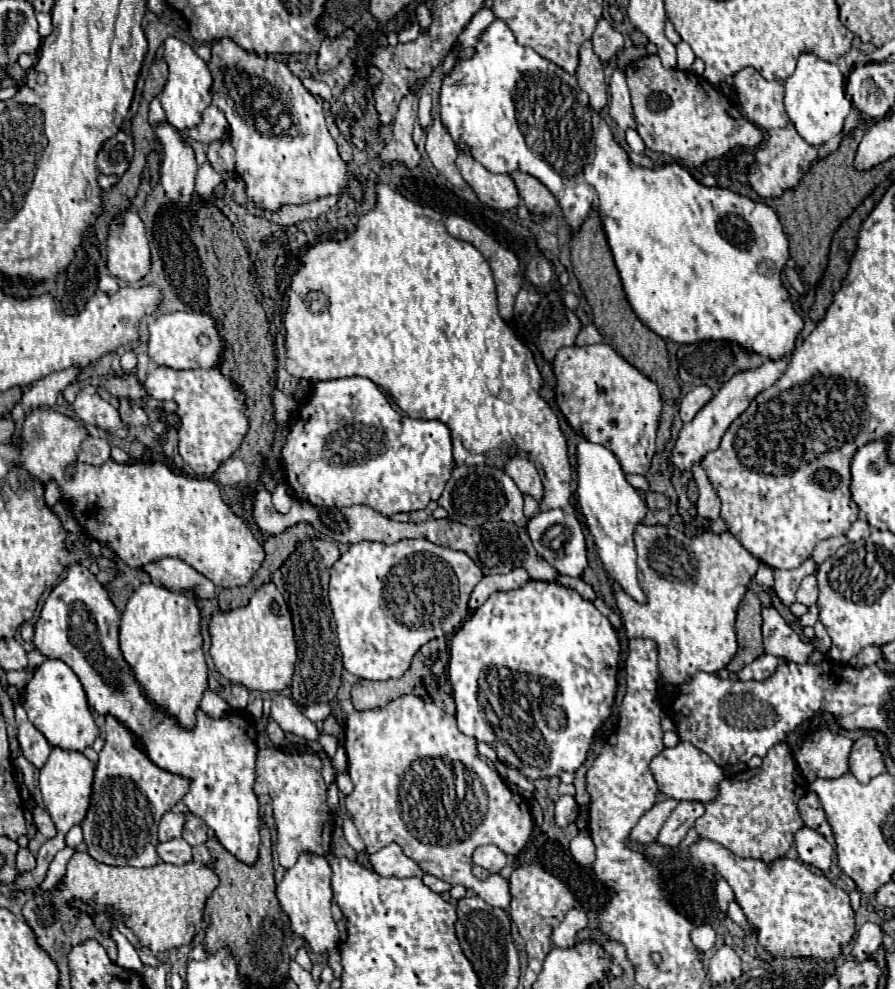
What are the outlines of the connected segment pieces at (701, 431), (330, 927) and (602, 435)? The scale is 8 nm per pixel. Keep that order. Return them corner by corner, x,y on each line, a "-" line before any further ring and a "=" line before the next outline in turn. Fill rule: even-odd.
781,357
777,361
771,361
767,359
761,367
757,369
749,369
749,371
743,371
743,373
737,373
735,377
731,377
715,395
713,399
703,407
699,409
699,413
695,415
695,419
691,423
685,423
681,433
679,433
679,439
675,443
675,449
673,449
673,455
671,455
671,463
673,463
673,469
675,471
691,471
693,463
701,461
709,451
717,449
719,447
719,441
721,437
725,435
725,431
729,429
729,425
749,407
751,399
755,399
761,391
769,389
787,369
789,361
787,357
=
301,853
297,857
297,863
285,871
283,881
277,885
277,899
291,919
291,929
297,935
305,937
313,953
331,951
339,943
339,931
335,921
331,919
331,865
325,855
=
597,343
587,347
573,345
559,349
553,359
553,373
557,379
555,399
559,409
567,417
569,425
589,441
609,447
619,457
625,473
645,475
655,455
655,435
661,415
661,397
657,385
653,381
647,381
643,373
639,373
633,365
623,361
623,357
619,357
619,353
615,353
615,349
611,349
607,343

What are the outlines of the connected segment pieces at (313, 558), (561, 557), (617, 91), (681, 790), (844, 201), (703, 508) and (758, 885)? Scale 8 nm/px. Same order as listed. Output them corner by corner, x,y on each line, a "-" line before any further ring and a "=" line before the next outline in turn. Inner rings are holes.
307,539
297,545
289,559
273,573
273,583
281,591
289,605
295,641
297,641
297,663
293,675
293,701
297,705
329,703
341,685
341,657
337,633
333,629
333,613
327,597
329,569
341,557
337,543
325,539
=
561,509
541,511
533,519
529,519
527,533
533,541
537,555
543,557
551,567
555,567
557,573
569,575
569,577
583,575
583,569
587,567
587,549
585,549
585,537
583,537
581,525
575,515
567,515
=
623,71
613,73
611,83
609,83
609,91
611,91
611,105
609,105
611,117
617,121
617,125
621,129
637,129
631,99
629,99
629,89
627,89
=
679,741
675,747
665,747
659,755
655,755
649,763
653,779
663,795
673,797
677,801
701,801
707,803
717,793
719,781
723,781
725,771
707,757
701,749
691,745
689,741
=
853,131
855,137
843,137
841,145
837,151
829,153
825,159
819,159
817,163
811,165
809,173
803,175
801,183
795,189
789,189
777,199
769,199
767,203
773,205
779,213
779,219
783,223
783,231
789,239
789,249
791,257
801,269
801,277
815,285
825,267
827,267
827,255
829,255
829,245
833,239
833,233
837,227
853,213
853,209
875,189
875,179
867,171
857,171
853,167
853,155
859,145
859,131
-
819,223
825,223
825,237
821,235
=
695,465
693,467
693,479
697,483
697,489
699,489
699,497
697,497
697,515
699,517
705,517
705,519
717,519
719,517
719,509
721,509
721,501
717,497
717,493
713,491
705,471
=
699,837
693,845
689,845
689,855
695,861
705,865
713,865
723,879
735,891
735,901
741,905
749,925
757,933
759,943
773,955
817,955
821,959
833,959
841,953
841,949
851,941
855,933
855,911
849,905
849,895
835,887
825,875
811,873
803,863
793,859
777,859
773,863
763,863
757,859
741,859
733,851
723,845

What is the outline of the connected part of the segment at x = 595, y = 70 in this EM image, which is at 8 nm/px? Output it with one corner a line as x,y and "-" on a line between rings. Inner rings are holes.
585,41
579,49
579,69
577,69
579,87
589,95
591,107
601,111
607,105
607,85
603,75
603,63
595,55
591,41

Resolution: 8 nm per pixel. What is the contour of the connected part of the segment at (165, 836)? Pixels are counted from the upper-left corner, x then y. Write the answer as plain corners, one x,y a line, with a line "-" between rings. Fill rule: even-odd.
169,811
163,815
161,823
159,823
159,841
169,841
169,839
175,839
175,837
181,837
181,831
183,831
183,825
185,825
185,813
177,811

